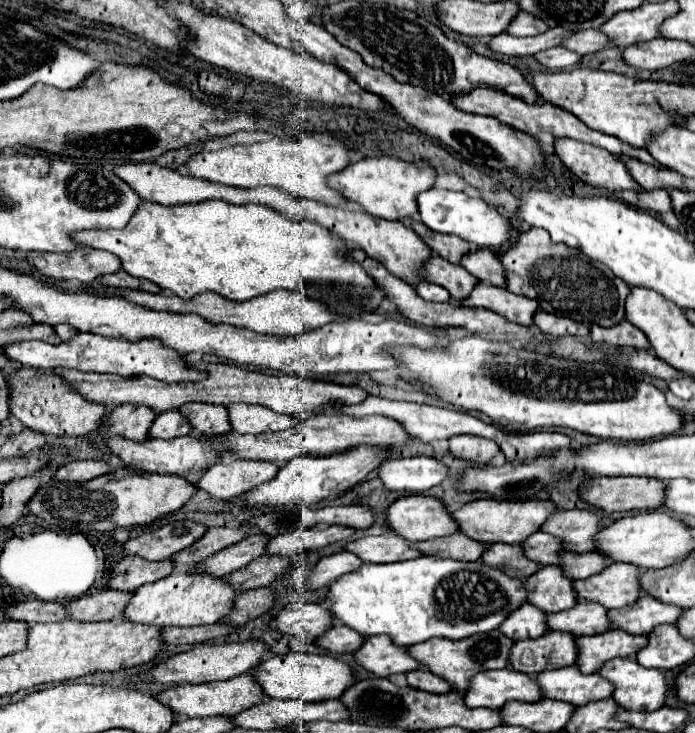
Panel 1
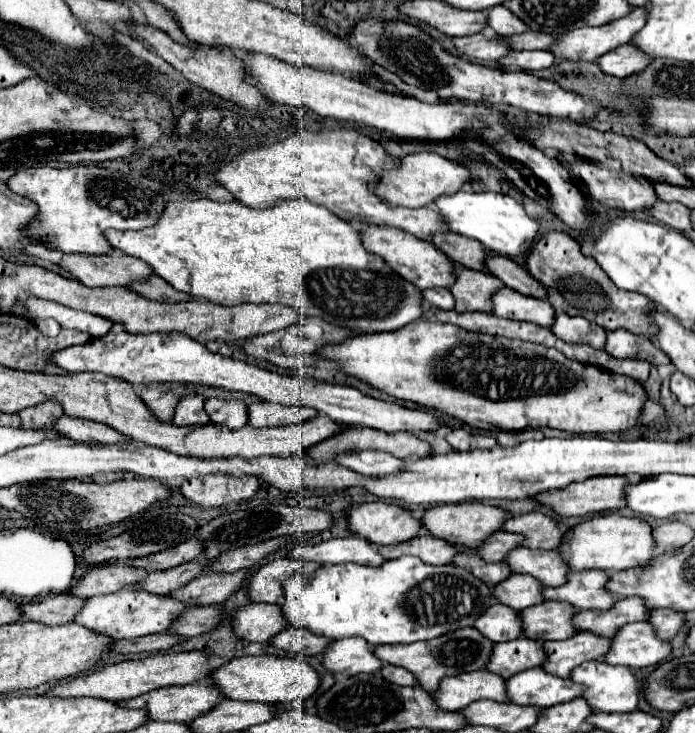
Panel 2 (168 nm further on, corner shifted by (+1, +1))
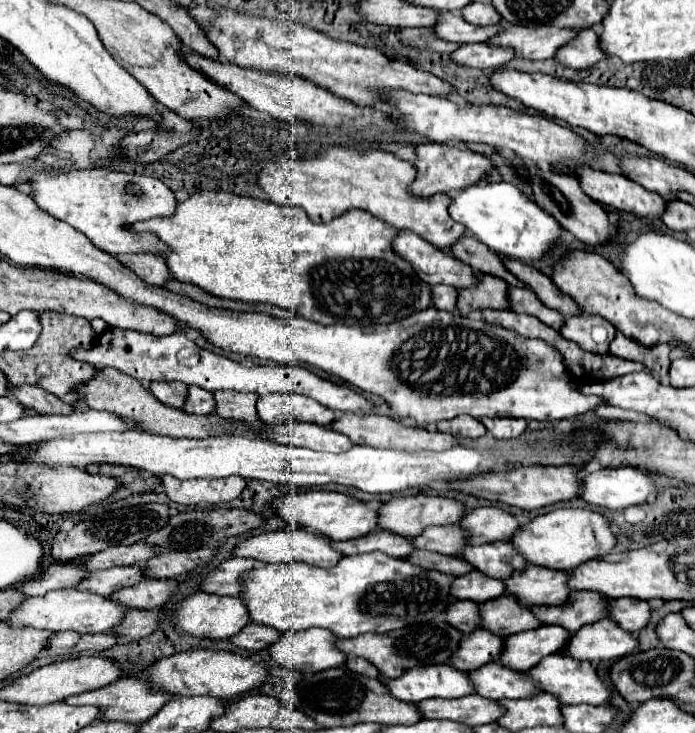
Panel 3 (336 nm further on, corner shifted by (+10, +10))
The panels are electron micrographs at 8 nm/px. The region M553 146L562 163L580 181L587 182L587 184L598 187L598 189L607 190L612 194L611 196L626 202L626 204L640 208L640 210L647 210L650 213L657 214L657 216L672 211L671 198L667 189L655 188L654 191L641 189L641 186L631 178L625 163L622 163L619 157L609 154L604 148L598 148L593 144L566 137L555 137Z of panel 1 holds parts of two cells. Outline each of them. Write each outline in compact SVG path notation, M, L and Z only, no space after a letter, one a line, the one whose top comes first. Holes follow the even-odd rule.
M555 137L553 146L556 155L559 156L562 163L580 181L587 182L587 184L598 187L598 189L607 190L610 194L622 190L641 191L641 186L631 178L625 163L622 163L619 157L609 154L604 148L598 148L598 146L593 146L593 144L587 144L586 142L581 142L581 140L566 137Z
M655 188L654 191L641 189L639 192L622 190L613 192L611 196L630 204L630 206L640 208L640 210L647 210L650 213L657 214L657 216L672 211L671 198L667 189Z

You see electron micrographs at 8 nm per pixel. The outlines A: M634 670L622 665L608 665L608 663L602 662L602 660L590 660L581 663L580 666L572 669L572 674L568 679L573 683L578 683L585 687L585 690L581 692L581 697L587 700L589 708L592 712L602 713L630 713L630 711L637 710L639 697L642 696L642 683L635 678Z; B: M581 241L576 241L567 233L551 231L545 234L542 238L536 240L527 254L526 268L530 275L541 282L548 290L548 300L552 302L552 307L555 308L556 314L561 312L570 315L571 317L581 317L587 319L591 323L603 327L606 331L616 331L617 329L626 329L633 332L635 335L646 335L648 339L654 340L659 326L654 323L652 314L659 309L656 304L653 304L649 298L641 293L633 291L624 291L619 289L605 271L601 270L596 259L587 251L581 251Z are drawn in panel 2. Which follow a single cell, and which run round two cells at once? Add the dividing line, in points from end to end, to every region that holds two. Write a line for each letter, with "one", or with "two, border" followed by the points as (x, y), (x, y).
A: one
B: one

